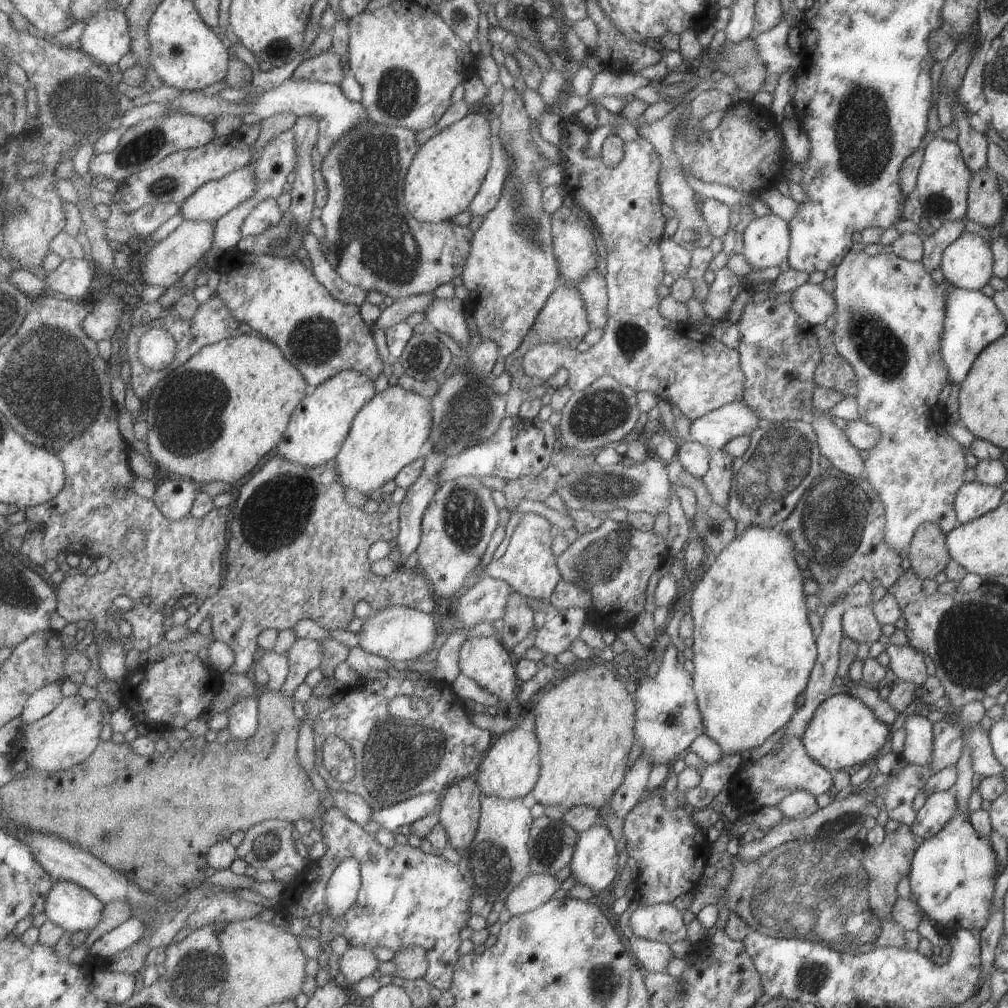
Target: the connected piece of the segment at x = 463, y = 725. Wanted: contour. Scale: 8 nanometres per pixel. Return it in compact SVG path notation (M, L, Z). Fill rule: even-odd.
M381 678L368 680L362 687L351 687L345 692L345 698L335 706L321 712L314 721L316 740L316 770L327 783L327 789L345 790L363 796L374 810L382 810L400 804L405 800L420 796L427 792L437 792L441 795L461 779L476 776L483 760L491 749L493 732L475 726L471 716L467 714L464 700L454 692L451 684L436 679L420 678ZM399 696L417 696L431 704L431 714L421 720L404 719L402 716L391 715L391 702ZM331 734L341 736L355 752L357 758L357 776L351 782L343 783L337 780L325 767L323 746Z

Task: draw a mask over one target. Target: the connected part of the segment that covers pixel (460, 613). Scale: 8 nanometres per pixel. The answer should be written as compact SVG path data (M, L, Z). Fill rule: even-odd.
M483 576L465 588L455 602L451 616L461 628L484 621L493 623L507 614L507 602L516 592L505 580Z

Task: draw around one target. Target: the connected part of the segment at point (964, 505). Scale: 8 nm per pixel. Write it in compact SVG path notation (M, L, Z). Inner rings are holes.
M977 481L963 483L955 493L953 508L959 525L979 518L999 506L1001 488Z

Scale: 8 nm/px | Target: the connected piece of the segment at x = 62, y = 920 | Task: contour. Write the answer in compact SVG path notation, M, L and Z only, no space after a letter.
M55 880L44 912L52 922L75 934L97 928L103 922L105 906L86 887L67 880Z

